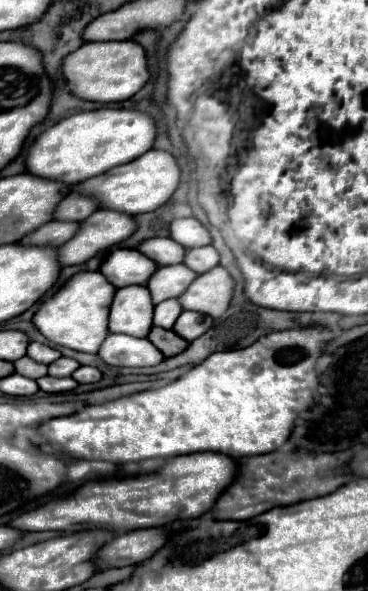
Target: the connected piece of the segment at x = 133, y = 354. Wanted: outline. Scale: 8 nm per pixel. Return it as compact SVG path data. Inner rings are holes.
M110 334L98 350L100 358L110 366L156 366L164 360L160 350L148 338L134 338L128 334Z

